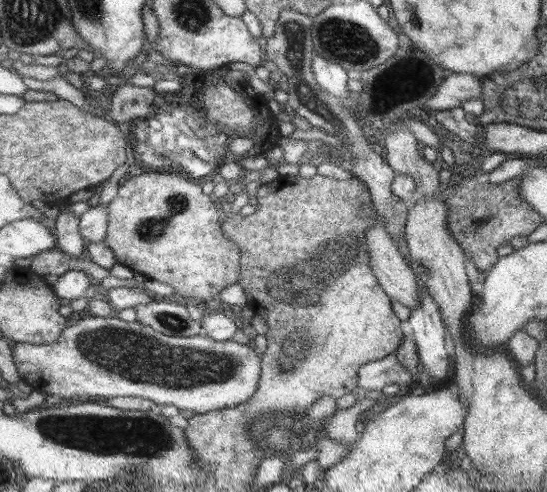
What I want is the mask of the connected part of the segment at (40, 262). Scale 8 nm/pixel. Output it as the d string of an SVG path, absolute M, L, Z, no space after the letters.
M51 249L48 252L42 252L34 256L33 264L30 270L40 276L52 274L60 277L68 273L70 269L86 269L86 263L82 259L74 259L71 255L59 251L58 249Z

